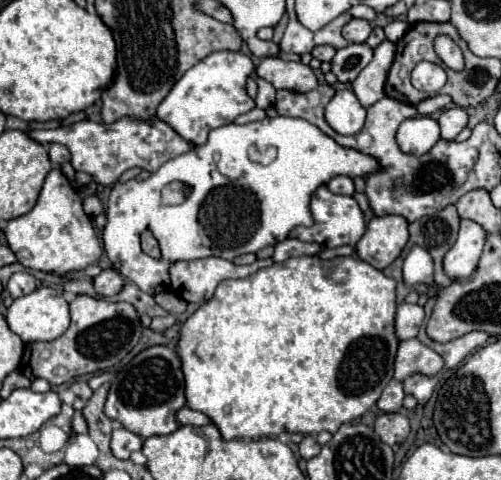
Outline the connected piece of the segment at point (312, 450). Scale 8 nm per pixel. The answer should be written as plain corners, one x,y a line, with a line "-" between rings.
306,435
306,437
302,439
302,443
300,443
300,455
302,455
302,459
312,459
312,457
318,455
318,453
320,453
320,445
316,443
314,437

